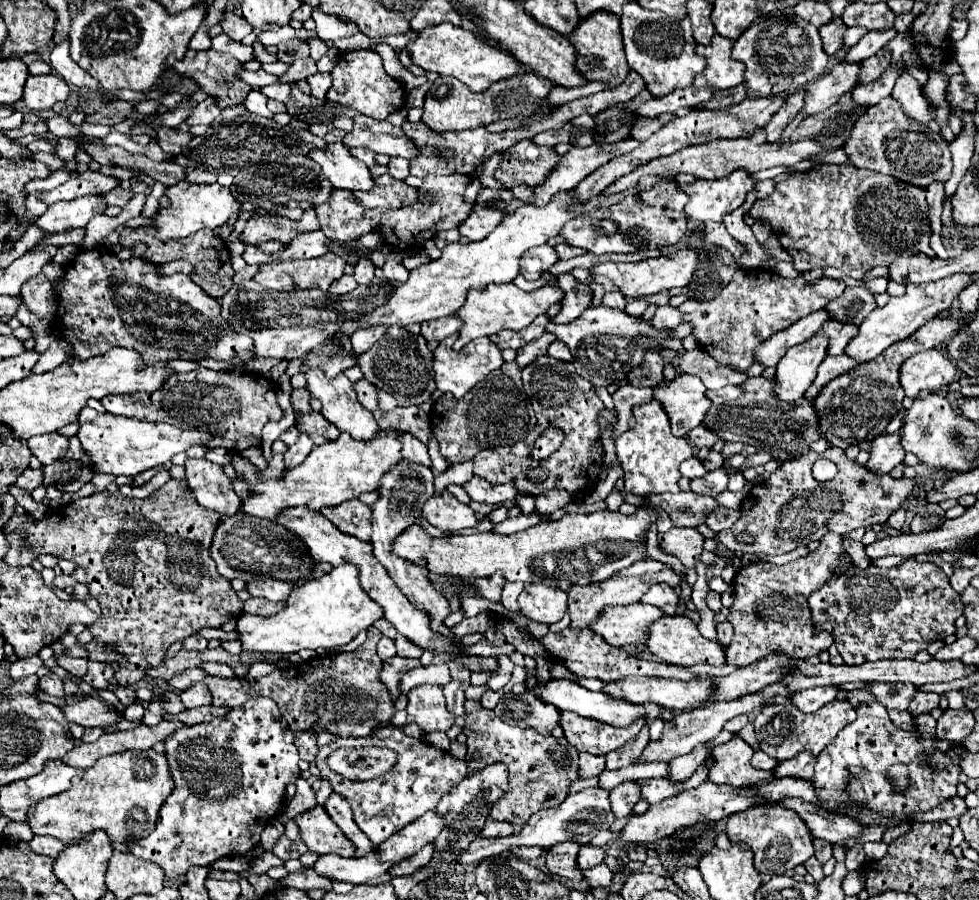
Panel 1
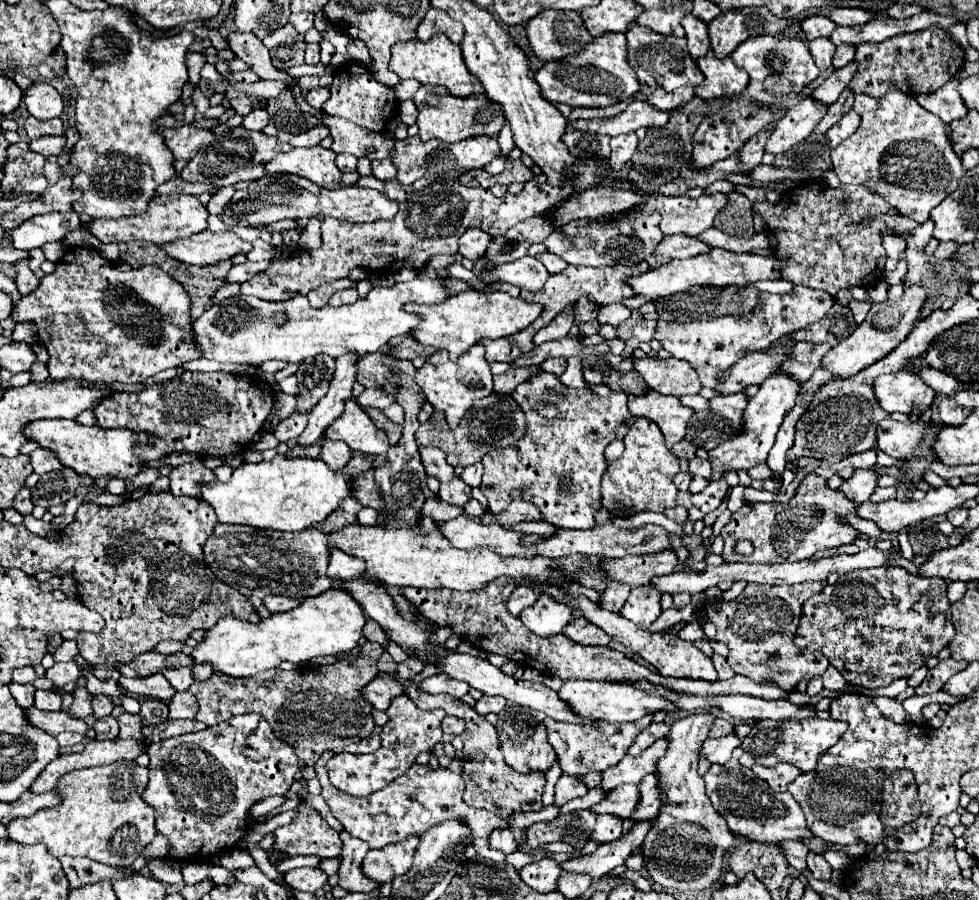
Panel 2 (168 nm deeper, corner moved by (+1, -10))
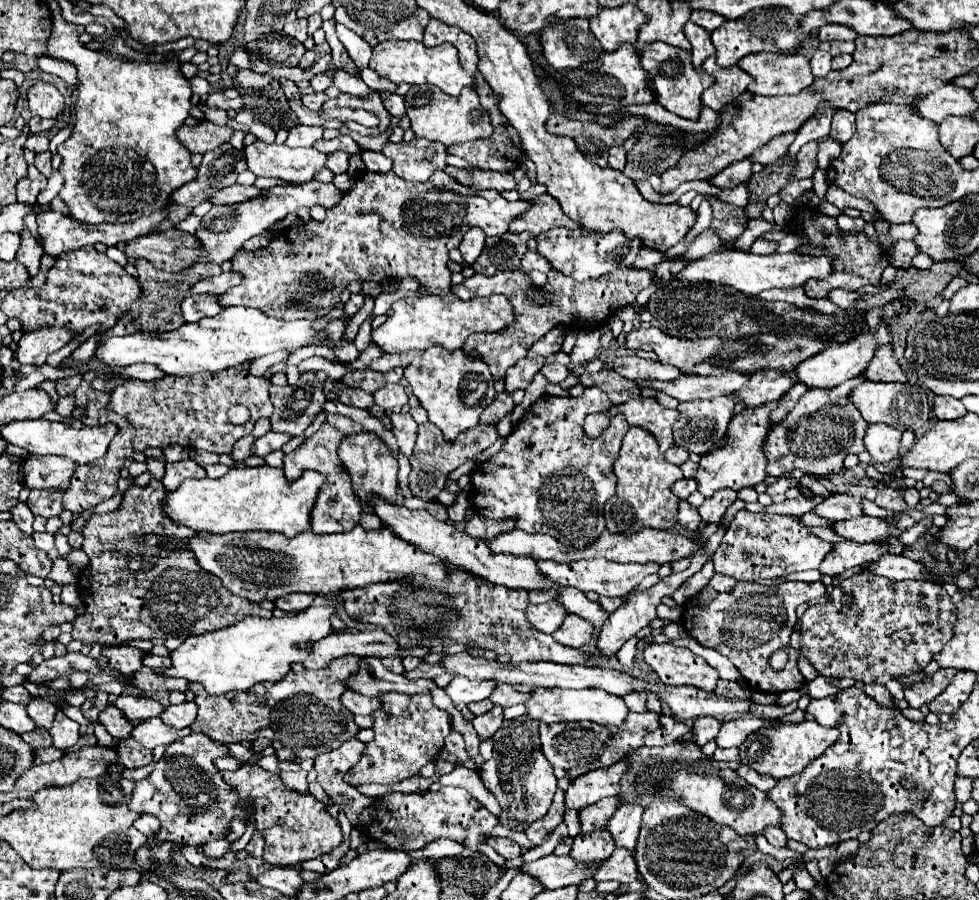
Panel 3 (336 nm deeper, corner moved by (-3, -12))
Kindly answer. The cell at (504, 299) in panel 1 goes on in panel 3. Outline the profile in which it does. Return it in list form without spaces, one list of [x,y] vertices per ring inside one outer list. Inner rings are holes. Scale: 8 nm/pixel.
[[[453,293],[431,295],[431,297],[407,297],[393,303],[393,317],[373,331],[373,343],[377,343],[387,353],[403,353],[411,349],[423,351],[425,347],[445,347],[447,351],[457,351],[463,347],[465,339],[473,333],[495,333],[511,327],[517,317],[513,315],[513,305],[505,295],[491,295],[481,299],[463,301]]]

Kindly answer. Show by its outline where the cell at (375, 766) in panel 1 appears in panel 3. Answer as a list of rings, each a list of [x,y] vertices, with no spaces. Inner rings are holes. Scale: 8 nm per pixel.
[[[387,693],[381,697],[383,707],[375,711],[375,737],[367,743],[367,749],[357,765],[345,773],[345,781],[353,787],[363,783],[381,783],[391,785],[419,773],[419,769],[435,761],[443,749],[443,741],[451,731],[449,715],[437,709],[429,695],[403,695]]]

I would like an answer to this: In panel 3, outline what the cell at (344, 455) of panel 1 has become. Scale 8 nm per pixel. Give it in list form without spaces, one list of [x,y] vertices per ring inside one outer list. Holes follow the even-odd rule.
[[[237,467],[221,479],[185,479],[175,493],[167,493],[165,513],[177,523],[183,523],[195,531],[207,533],[231,533],[231,531],[275,531],[287,537],[301,535],[309,529],[309,513],[317,499],[317,491],[325,485],[325,477],[317,471],[303,471],[295,481],[289,481],[283,469],[261,467]]]

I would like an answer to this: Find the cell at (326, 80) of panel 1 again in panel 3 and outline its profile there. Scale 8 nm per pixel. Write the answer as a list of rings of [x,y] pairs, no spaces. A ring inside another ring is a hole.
[[[303,93],[303,95],[301,95],[301,101],[303,101],[303,105],[307,105],[309,109],[317,111],[317,109],[321,109],[323,103],[327,101],[327,95],[325,95],[325,93]]]

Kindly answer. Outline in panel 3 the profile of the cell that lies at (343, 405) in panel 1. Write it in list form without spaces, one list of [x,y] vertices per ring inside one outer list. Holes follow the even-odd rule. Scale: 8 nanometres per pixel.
[[[365,431],[365,433],[357,433],[357,435],[349,435],[341,441],[341,447],[339,447],[339,459],[343,461],[343,465],[347,467],[349,475],[351,475],[351,481],[353,481],[353,489],[357,493],[357,497],[361,499],[363,503],[363,511],[369,511],[367,507],[367,499],[371,495],[377,495],[377,497],[383,497],[387,501],[395,501],[397,497],[397,471],[399,471],[399,465],[397,465],[397,459],[393,457],[391,449],[381,441],[381,437],[373,431]]]

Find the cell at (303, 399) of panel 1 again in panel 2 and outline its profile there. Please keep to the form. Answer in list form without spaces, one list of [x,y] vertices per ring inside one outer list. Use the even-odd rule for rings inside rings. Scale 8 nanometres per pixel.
[[[293,413],[291,417],[283,419],[283,421],[277,425],[277,429],[273,431],[273,437],[283,443],[283,441],[287,441],[287,439],[299,437],[305,427],[307,427],[307,415],[305,415],[305,413]]]

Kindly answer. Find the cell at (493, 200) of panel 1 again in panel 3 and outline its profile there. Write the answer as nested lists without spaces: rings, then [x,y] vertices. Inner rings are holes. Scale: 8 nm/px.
[[[469,229],[465,233],[465,237],[463,237],[461,245],[459,245],[459,251],[461,251],[467,265],[473,265],[475,259],[481,255],[481,251],[485,247],[485,237],[487,235],[481,229]]]

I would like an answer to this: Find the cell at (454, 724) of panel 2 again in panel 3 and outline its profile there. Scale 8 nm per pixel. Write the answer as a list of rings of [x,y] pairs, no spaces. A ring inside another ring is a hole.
[[[451,731],[451,733],[449,733],[449,737],[445,739],[445,749],[447,749],[449,753],[455,753],[455,755],[457,755],[457,763],[459,763],[459,765],[469,757],[467,751],[465,751],[465,741],[463,741],[461,733],[457,733],[457,731]]]

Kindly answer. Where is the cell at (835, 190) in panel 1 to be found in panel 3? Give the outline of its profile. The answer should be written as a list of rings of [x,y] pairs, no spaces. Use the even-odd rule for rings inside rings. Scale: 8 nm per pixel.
[[[805,205],[793,213],[793,219],[789,221],[789,233],[797,235],[805,241],[803,245],[799,245],[799,249],[797,249],[799,253],[833,255],[833,275],[829,275],[829,279],[809,279],[809,283],[805,283],[805,287],[803,287],[805,295],[811,299],[825,299],[829,295],[829,291],[833,291],[837,287],[857,291],[865,285],[879,285],[881,273],[889,265],[887,255],[875,243],[871,243],[865,235],[841,231],[837,227],[837,217],[829,217],[809,205]]]

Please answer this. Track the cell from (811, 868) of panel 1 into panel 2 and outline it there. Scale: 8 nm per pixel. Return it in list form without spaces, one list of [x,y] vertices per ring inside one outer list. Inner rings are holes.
[[[779,841],[777,845],[779,845],[779,849],[783,851],[785,859],[789,861],[789,865],[791,865],[793,869],[805,871],[805,867],[807,867],[805,857],[807,857],[809,849],[807,849],[803,843],[799,843],[799,841],[783,841],[783,843],[781,843],[781,841]]]

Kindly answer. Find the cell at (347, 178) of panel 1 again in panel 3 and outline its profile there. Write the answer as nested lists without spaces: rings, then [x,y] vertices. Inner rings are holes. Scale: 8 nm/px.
[[[263,141],[247,145],[245,157],[249,171],[257,177],[275,177],[291,183],[311,181],[325,167],[327,159],[327,155],[315,147],[291,149],[287,145],[267,145]]]

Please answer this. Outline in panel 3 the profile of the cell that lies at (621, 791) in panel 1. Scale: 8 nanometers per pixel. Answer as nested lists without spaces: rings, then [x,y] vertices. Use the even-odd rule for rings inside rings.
[[[597,829],[597,831],[591,831],[589,835],[575,837],[571,855],[581,863],[591,863],[591,861],[607,859],[615,851],[615,847],[617,845],[613,843],[613,835],[609,835],[609,831],[605,829]]]

